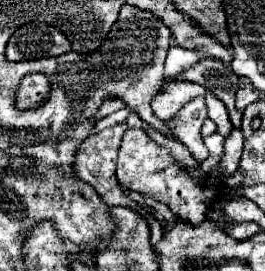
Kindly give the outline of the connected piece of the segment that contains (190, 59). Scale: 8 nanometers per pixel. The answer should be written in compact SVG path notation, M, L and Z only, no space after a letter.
M171 45L166 56L166 64L164 64L164 84L160 90L164 90L164 86L170 82L170 78L174 78L176 74L182 74L184 70L188 70L188 66L194 66L196 62L200 62L204 56L198 50L189 50L181 48L178 45Z

